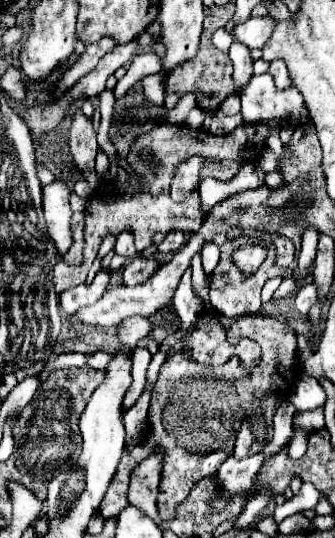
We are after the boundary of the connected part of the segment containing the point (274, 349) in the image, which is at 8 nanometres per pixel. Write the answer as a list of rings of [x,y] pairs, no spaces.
[[[246,315],[246,317],[238,317],[232,321],[232,325],[228,327],[226,335],[230,337],[230,343],[236,345],[240,339],[244,337],[254,337],[256,341],[260,341],[262,347],[262,363],[252,369],[252,371],[244,371],[240,367],[238,357],[232,357],[230,361],[226,361],[226,365],[218,365],[218,367],[204,367],[200,363],[196,363],[190,353],[186,353],[186,349],[180,351],[172,351],[164,365],[160,367],[160,375],[158,381],[152,389],[152,401],[150,401],[150,409],[148,409],[148,423],[150,423],[150,431],[148,435],[142,439],[140,443],[134,447],[130,447],[128,451],[124,451],[122,459],[118,464],[114,477],[110,481],[110,487],[102,499],[102,505],[98,507],[98,513],[108,519],[108,517],[116,517],[116,513],[120,513],[122,509],[129,505],[127,499],[127,491],[130,483],[130,473],[139,463],[141,463],[154,447],[160,447],[164,451],[164,459],[162,459],[162,479],[160,479],[160,493],[158,493],[158,511],[162,519],[172,519],[174,517],[174,507],[178,503],[182,503],[190,489],[206,475],[214,475],[216,469],[220,467],[220,463],[232,455],[234,449],[234,439],[236,433],[240,429],[242,417],[248,409],[248,399],[258,399],[258,397],[268,397],[268,395],[280,395],[286,397],[290,395],[290,389],[296,381],[298,375],[298,355],[296,355],[296,333],[292,331],[290,325],[280,323],[278,319],[272,317],[262,317],[262,315]]]

